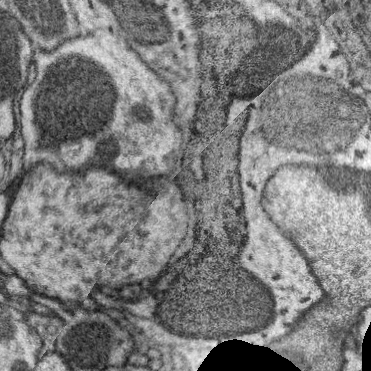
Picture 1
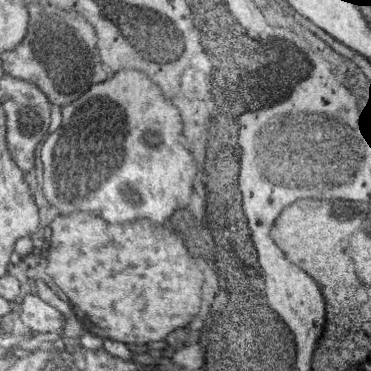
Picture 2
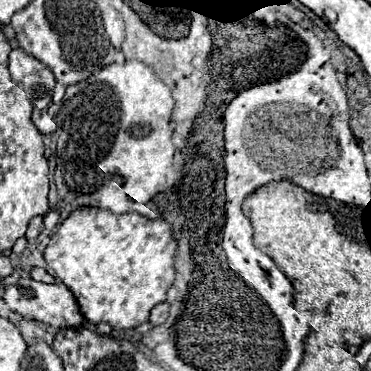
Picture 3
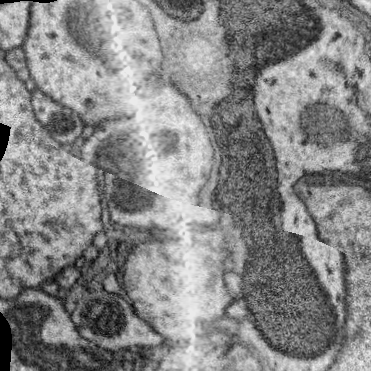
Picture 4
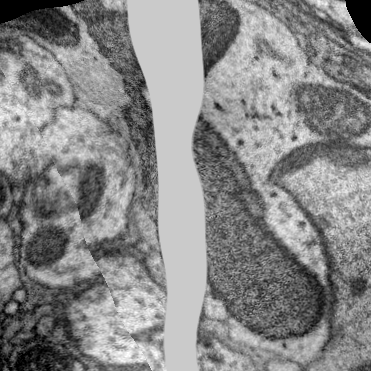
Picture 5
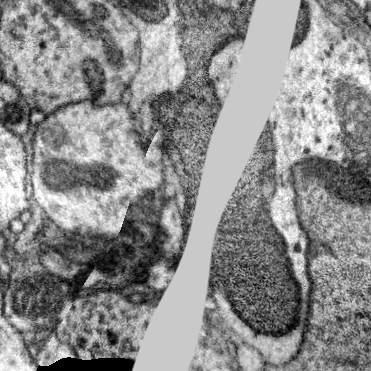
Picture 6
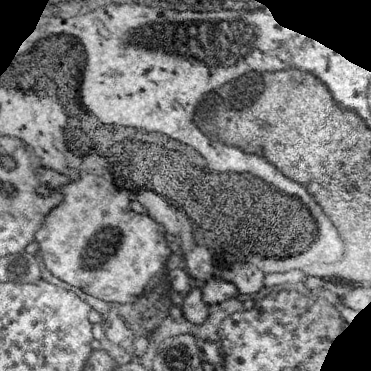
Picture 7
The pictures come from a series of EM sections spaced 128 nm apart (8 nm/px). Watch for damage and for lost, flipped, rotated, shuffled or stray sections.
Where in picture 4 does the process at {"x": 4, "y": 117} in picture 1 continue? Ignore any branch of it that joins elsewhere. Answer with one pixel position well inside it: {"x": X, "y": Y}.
{"x": 64, "y": 124}

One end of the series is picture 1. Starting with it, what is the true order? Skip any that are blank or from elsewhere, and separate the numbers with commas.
1, 2, 3, 4, 5, 6, 7

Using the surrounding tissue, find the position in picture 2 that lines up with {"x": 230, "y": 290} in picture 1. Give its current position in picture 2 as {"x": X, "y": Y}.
{"x": 265, "y": 342}

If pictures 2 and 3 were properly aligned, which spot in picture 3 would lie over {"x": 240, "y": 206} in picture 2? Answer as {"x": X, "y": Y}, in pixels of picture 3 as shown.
{"x": 224, "y": 186}

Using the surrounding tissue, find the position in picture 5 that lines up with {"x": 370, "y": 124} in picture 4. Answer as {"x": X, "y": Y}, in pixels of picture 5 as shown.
{"x": 320, "y": 89}

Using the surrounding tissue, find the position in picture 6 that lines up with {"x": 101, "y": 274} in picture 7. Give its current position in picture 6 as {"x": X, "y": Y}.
{"x": 61, "y": 190}

